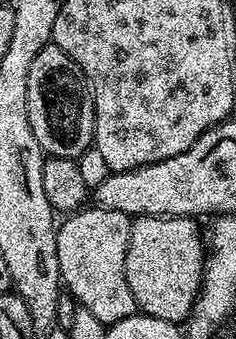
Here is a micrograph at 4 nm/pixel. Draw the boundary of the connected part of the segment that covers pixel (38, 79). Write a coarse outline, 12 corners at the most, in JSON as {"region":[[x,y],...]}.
{"region":[[61,48],[30,66],[30,126],[48,156],[93,147],[96,107]]}

